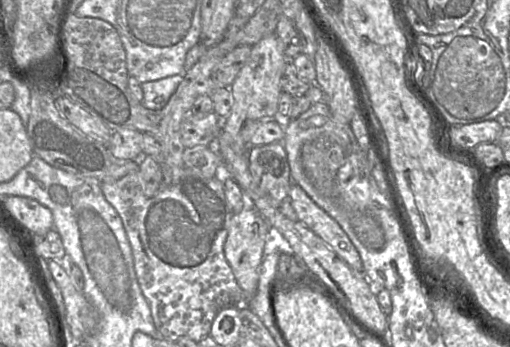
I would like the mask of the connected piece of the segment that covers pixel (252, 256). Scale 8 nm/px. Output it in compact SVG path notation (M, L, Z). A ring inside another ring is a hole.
M243 209L235 213L231 220L224 243L224 256L244 292L244 304L241 306L247 306L257 291L264 246L270 227L269 223L255 209Z

